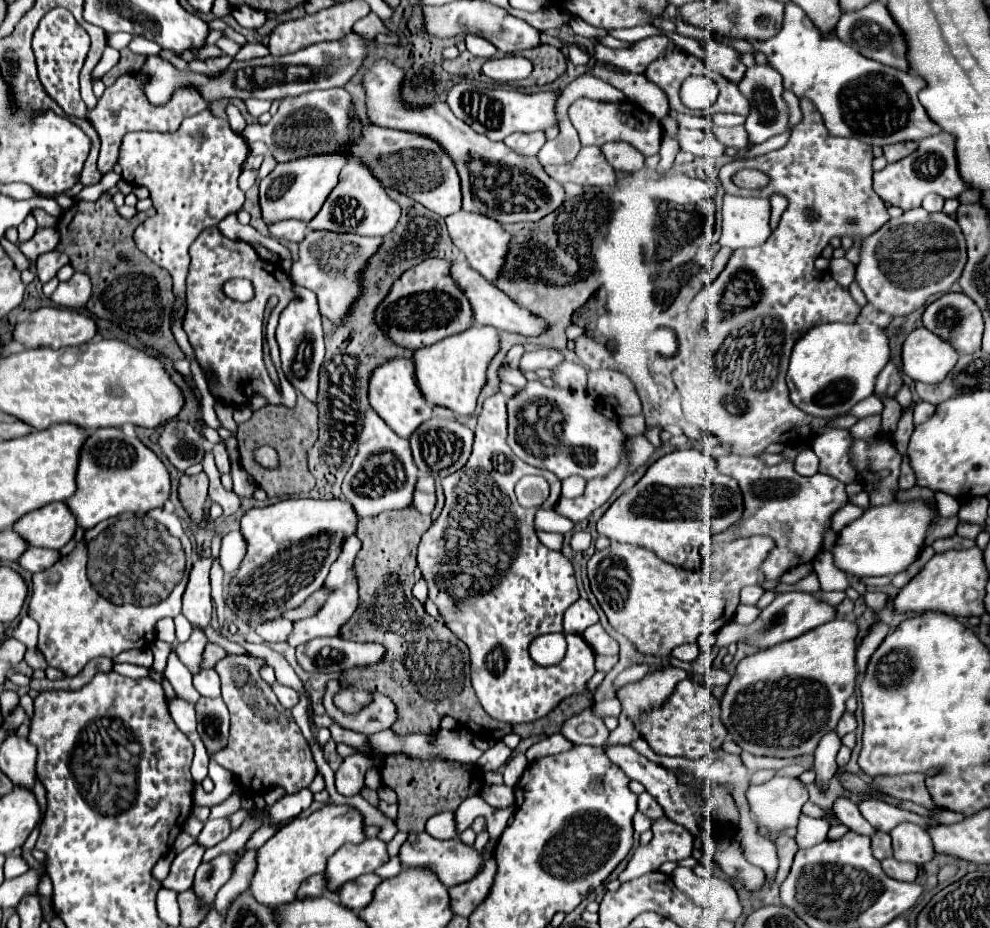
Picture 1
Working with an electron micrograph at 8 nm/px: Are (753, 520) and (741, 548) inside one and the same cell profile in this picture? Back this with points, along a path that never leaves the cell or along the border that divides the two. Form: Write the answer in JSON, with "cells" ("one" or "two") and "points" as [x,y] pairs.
{"cells":"two","points":[[714,541],[718,543],[732,542],[737,540],[737,538],[758,535],[771,537],[774,540],[774,548],[761,568],[765,573],[766,580]]}

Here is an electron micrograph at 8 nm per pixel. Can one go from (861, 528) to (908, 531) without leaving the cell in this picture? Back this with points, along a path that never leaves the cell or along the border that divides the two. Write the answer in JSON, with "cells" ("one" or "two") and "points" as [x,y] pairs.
{"cells":"one","points":[[885,528]]}

